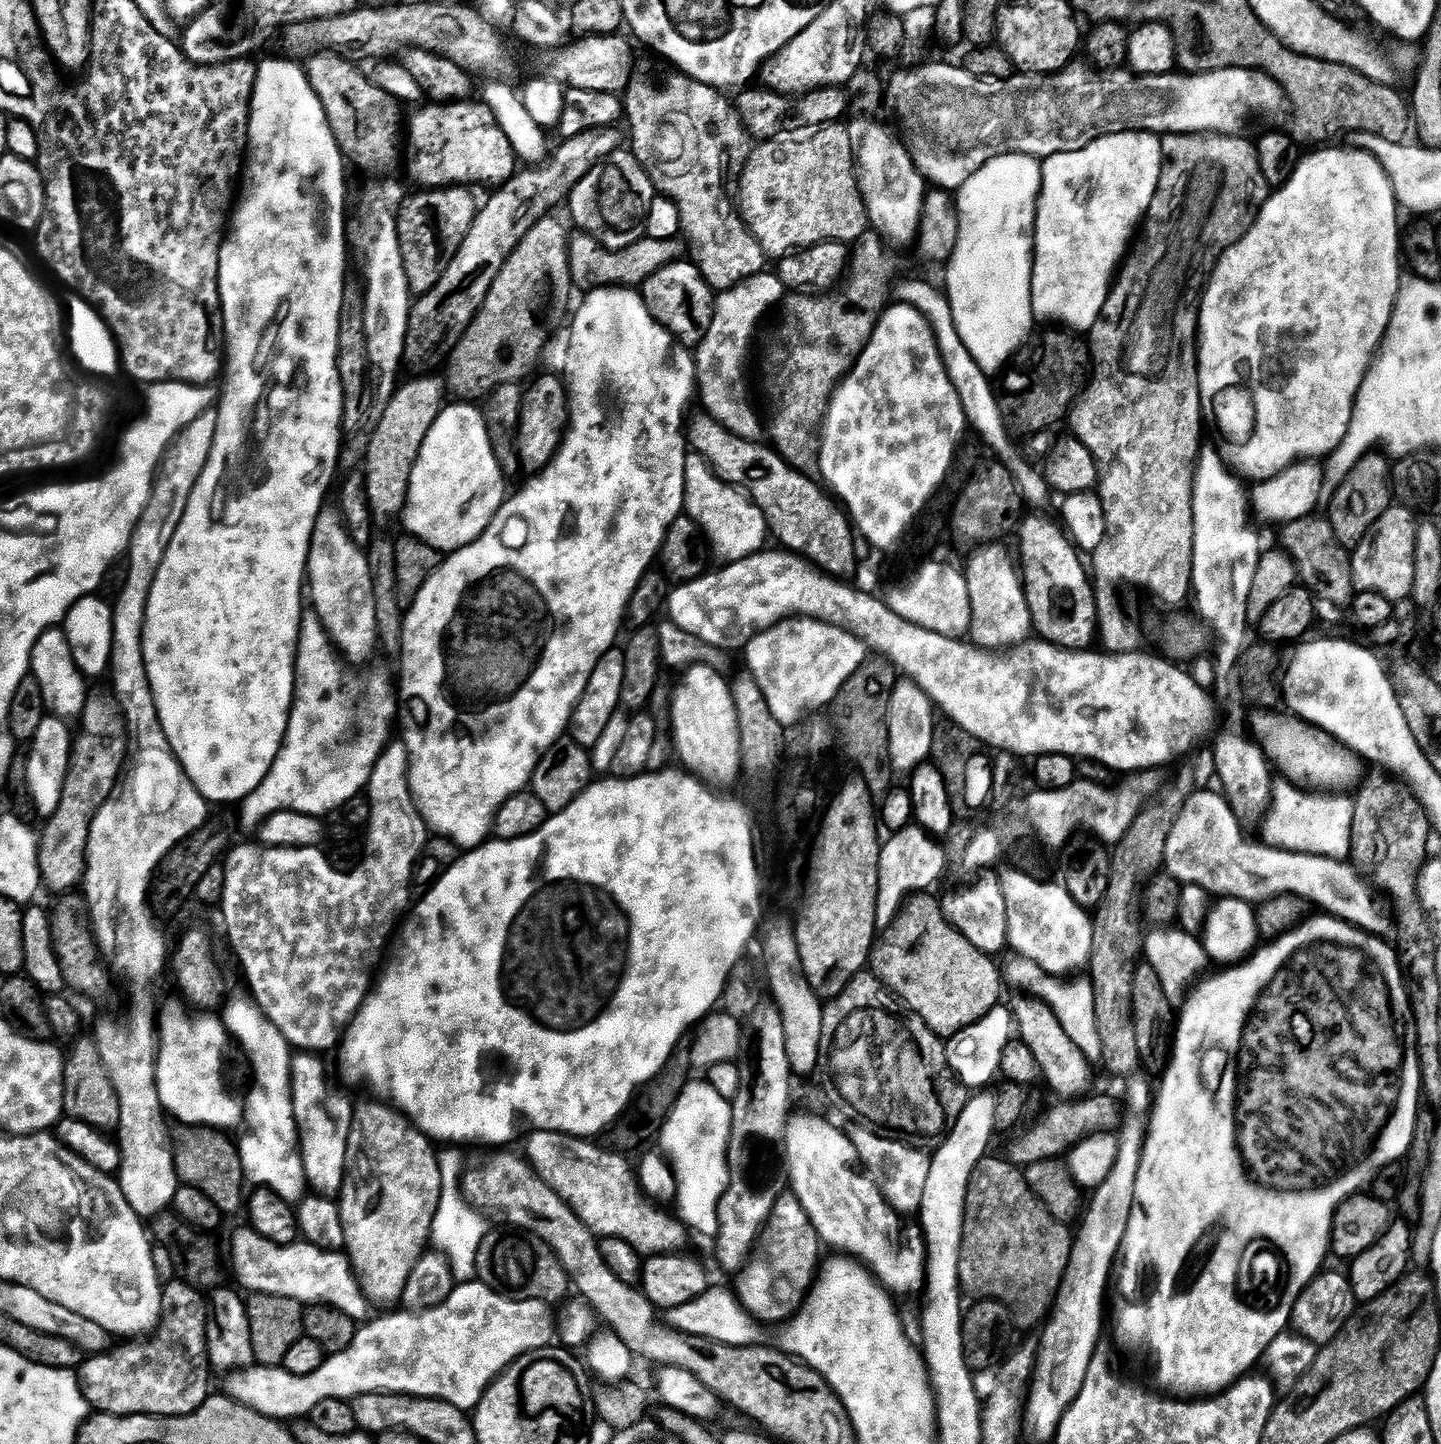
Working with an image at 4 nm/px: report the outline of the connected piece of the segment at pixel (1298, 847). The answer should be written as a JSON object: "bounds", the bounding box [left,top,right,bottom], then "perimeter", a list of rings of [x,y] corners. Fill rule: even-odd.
{"bounds":[1262,778,1356,861],"perimeter":[[[1280,778],[1273,783],[1270,807],[1266,813],[1272,819],[1272,824],[1264,820],[1262,828],[1269,836],[1267,839],[1283,851],[1347,861],[1352,855],[1355,809],[1356,802],[1351,795],[1313,794],[1311,791],[1301,790],[1290,780]]]}

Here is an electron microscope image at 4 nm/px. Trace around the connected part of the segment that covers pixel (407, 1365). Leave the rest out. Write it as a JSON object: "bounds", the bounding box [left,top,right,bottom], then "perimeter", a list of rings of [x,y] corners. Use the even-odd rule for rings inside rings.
{"bounds":[227,1282,552,1421],"perimeter":[[[464,1282],[453,1287],[445,1300],[439,1301],[419,1315],[405,1315],[404,1324],[396,1316],[384,1316],[373,1324],[365,1323],[354,1342],[346,1350],[333,1352],[324,1364],[309,1376],[291,1376],[284,1367],[253,1366],[231,1373],[227,1395],[274,1420],[287,1421],[290,1416],[307,1417],[318,1402],[326,1398],[351,1401],[371,1392],[403,1392],[405,1396],[429,1396],[445,1400],[465,1410],[475,1410],[488,1391],[489,1384],[520,1356],[539,1348],[547,1348],[552,1340],[552,1312],[549,1305],[537,1300],[514,1300],[500,1295],[495,1288],[479,1282]]]}

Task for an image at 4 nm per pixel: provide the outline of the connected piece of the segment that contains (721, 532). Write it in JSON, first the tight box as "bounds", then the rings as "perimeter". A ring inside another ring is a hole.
{"bounds":[684,454,769,562],"perimeter":[[[689,454],[686,458],[684,506],[686,516],[689,516],[687,519],[703,533],[706,540],[708,535],[708,540],[712,543],[713,550],[721,556],[721,561],[731,562],[754,556],[765,547],[764,539],[769,539],[768,523],[759,506],[739,487],[721,480],[713,472],[711,464],[695,454]]]}

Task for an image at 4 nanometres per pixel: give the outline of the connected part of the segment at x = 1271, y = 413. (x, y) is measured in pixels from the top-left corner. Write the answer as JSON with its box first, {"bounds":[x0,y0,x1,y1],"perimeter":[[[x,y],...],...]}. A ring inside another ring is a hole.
{"bounds":[1196,146,1402,482],"perimeter":[[[1330,146],[1321,147],[1319,149],[1321,152],[1316,152],[1313,156],[1305,155],[1298,167],[1296,167],[1295,174],[1284,183],[1283,188],[1273,191],[1269,195],[1268,201],[1264,204],[1264,209],[1260,211],[1260,216],[1254,222],[1252,229],[1237,244],[1230,246],[1230,250],[1226,250],[1220,255],[1220,260],[1216,263],[1216,269],[1208,278],[1204,295],[1200,297],[1200,331],[1198,333],[1198,371],[1196,378],[1197,382],[1200,383],[1200,404],[1204,407],[1205,421],[1212,421],[1212,396],[1218,392],[1220,384],[1224,384],[1228,380],[1238,380],[1252,392],[1254,406],[1256,406],[1256,416],[1258,416],[1258,406],[1260,404],[1266,402],[1266,408],[1268,408],[1266,410],[1266,424],[1256,424],[1252,428],[1250,438],[1242,446],[1230,446],[1225,440],[1219,441],[1218,456],[1220,460],[1237,477],[1244,480],[1263,482],[1274,478],[1279,472],[1285,472],[1291,464],[1298,464],[1302,460],[1327,458],[1332,455],[1333,450],[1346,438],[1346,430],[1350,426],[1352,411],[1356,405],[1356,395],[1366,378],[1368,367],[1372,365],[1376,353],[1380,351],[1380,344],[1384,340],[1384,332],[1388,329],[1388,323],[1396,305],[1396,295],[1400,289],[1402,279],[1402,273],[1400,273],[1400,264],[1402,268],[1402,227],[1400,228],[1400,220],[1396,217],[1398,205],[1390,178],[1385,174],[1381,164],[1363,148],[1359,146],[1353,146],[1352,149],[1328,147]],[[1260,364],[1270,366],[1270,368],[1274,368],[1272,364],[1276,364],[1276,368],[1288,370],[1288,372],[1282,372],[1282,380],[1286,380],[1286,382],[1296,380],[1294,384],[1298,386],[1300,396],[1290,396],[1290,398],[1284,396],[1282,398],[1280,394],[1256,394],[1258,378],[1254,378],[1254,374],[1248,372],[1248,370],[1250,370],[1250,366],[1260,366]],[[1236,366],[1242,366],[1244,370],[1238,370],[1238,372],[1230,374],[1230,370],[1234,370]],[[1288,430],[1296,430],[1296,434],[1300,430],[1302,434],[1308,434],[1308,440],[1296,440],[1298,442],[1296,446],[1284,446],[1282,442],[1286,442],[1284,438],[1286,438]],[[1242,460],[1252,460],[1252,462],[1248,462],[1248,468],[1246,468],[1242,464]]]}

